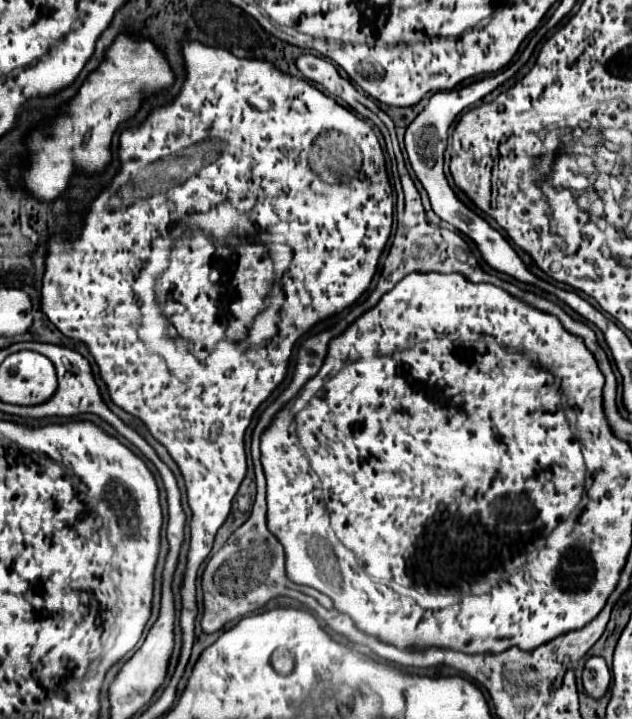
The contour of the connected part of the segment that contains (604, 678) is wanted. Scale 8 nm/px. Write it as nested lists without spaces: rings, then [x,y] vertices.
[[[590,657],[582,673],[582,683],[584,683],[586,693],[592,699],[602,699],[610,687],[610,681],[612,677],[610,677],[606,661],[602,657]]]

